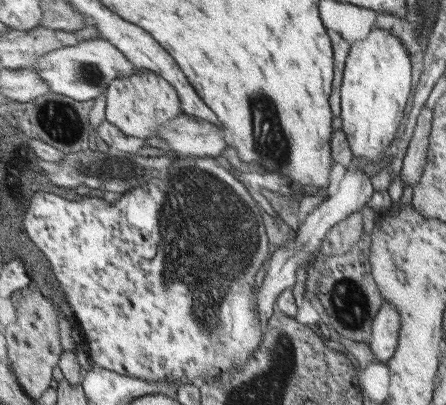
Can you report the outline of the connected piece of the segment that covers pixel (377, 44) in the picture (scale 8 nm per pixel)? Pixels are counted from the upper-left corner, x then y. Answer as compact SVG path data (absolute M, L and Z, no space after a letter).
M373 27L364 40L349 45L339 87L338 122L351 154L360 157L362 163L385 158L384 151L401 129L410 85L410 61L398 36Z

